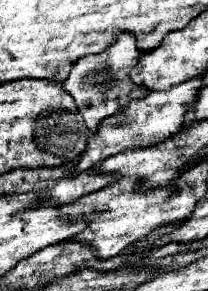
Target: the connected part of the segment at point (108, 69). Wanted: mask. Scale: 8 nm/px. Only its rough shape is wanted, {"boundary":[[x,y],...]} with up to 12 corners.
{"boundary":[[132,33],[80,57],[62,87],[88,129],[136,99]]}

